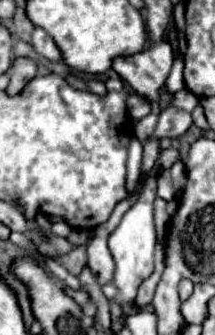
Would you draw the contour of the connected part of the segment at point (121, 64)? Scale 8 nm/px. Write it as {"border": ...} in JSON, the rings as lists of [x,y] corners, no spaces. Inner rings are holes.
{"border":[[[164,40],[164,42],[158,42],[158,44],[150,46],[150,48],[146,48],[144,52],[138,52],[134,56],[126,56],[126,58],[114,60],[114,70],[128,82],[128,86],[138,96],[142,96],[142,98],[146,98],[150,102],[160,104],[160,96],[162,96],[162,92],[166,92],[166,80],[168,80],[172,62],[174,62],[172,46],[170,46],[168,40]]]}

